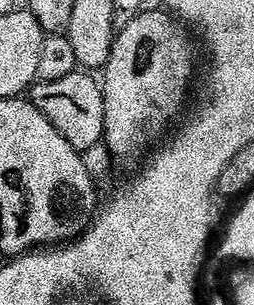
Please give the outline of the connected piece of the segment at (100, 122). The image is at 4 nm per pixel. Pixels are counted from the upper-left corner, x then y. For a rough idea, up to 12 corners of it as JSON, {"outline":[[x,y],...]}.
{"outline":[[83,71],[36,84],[31,104],[73,148],[104,140],[103,86]]}

